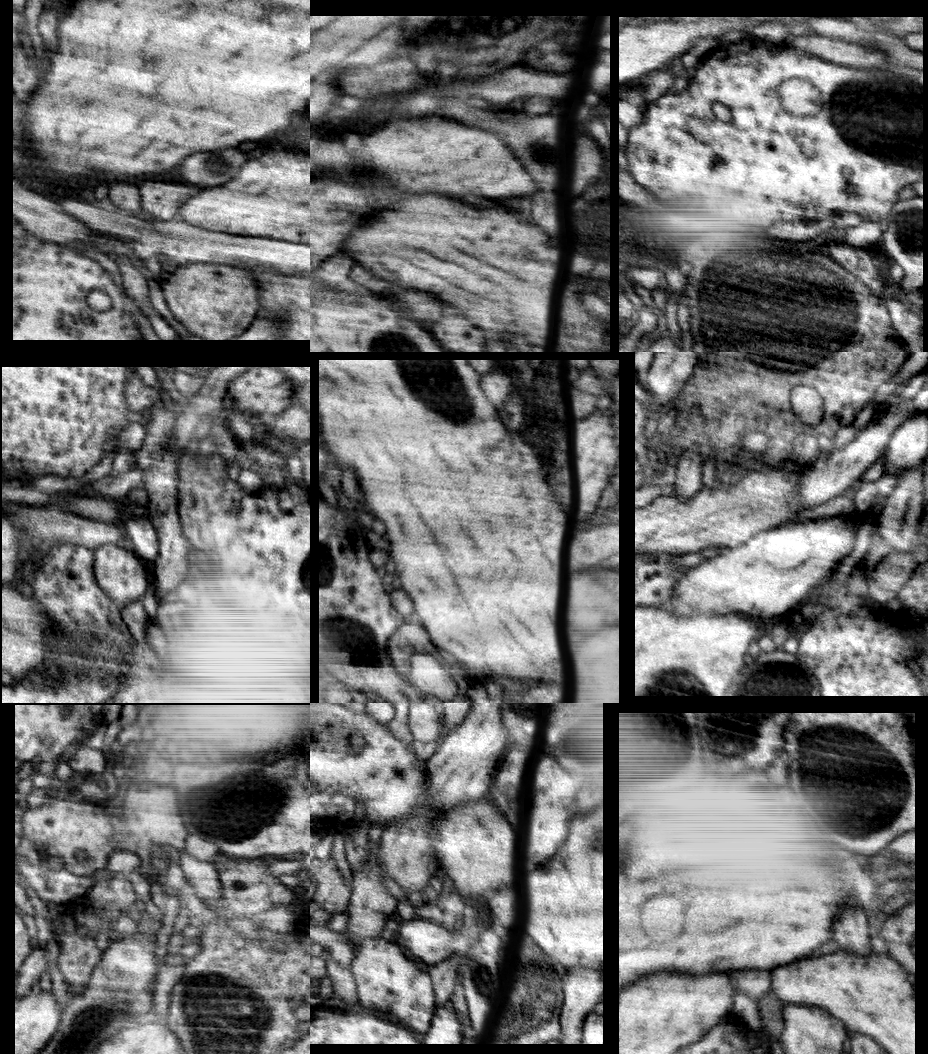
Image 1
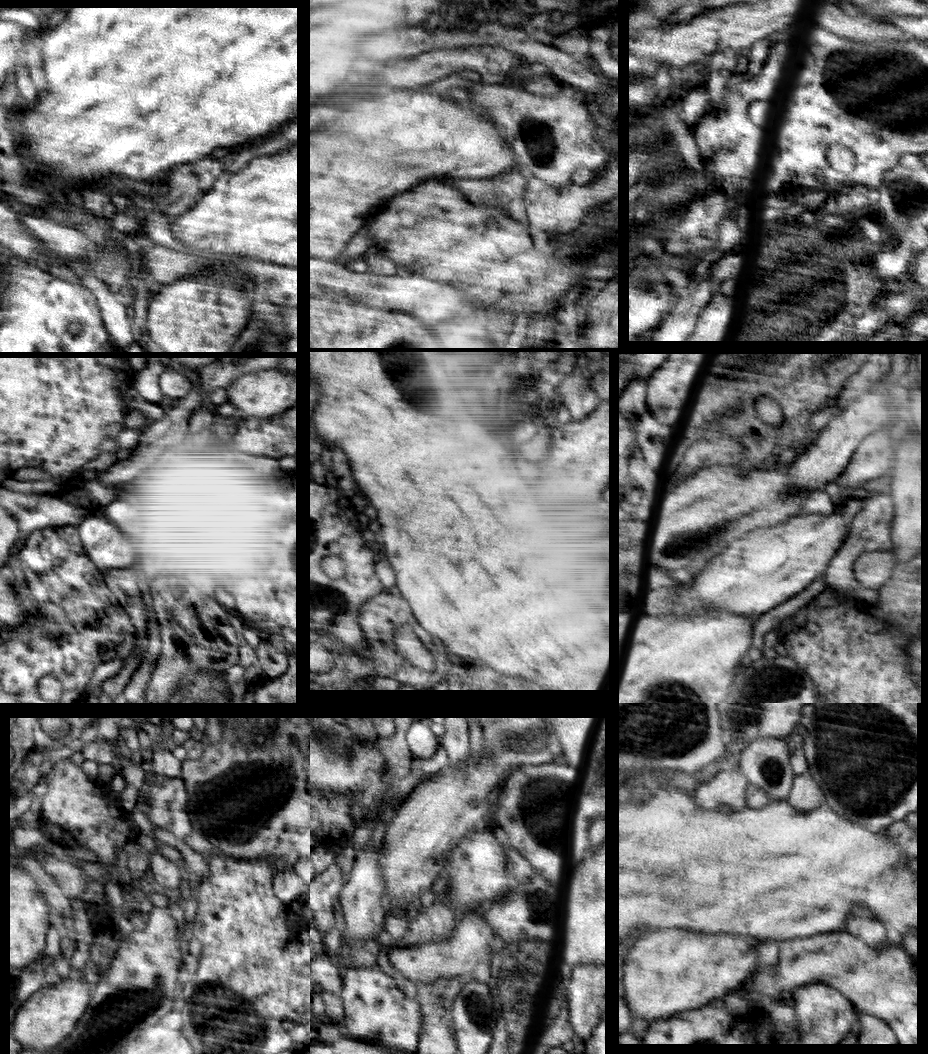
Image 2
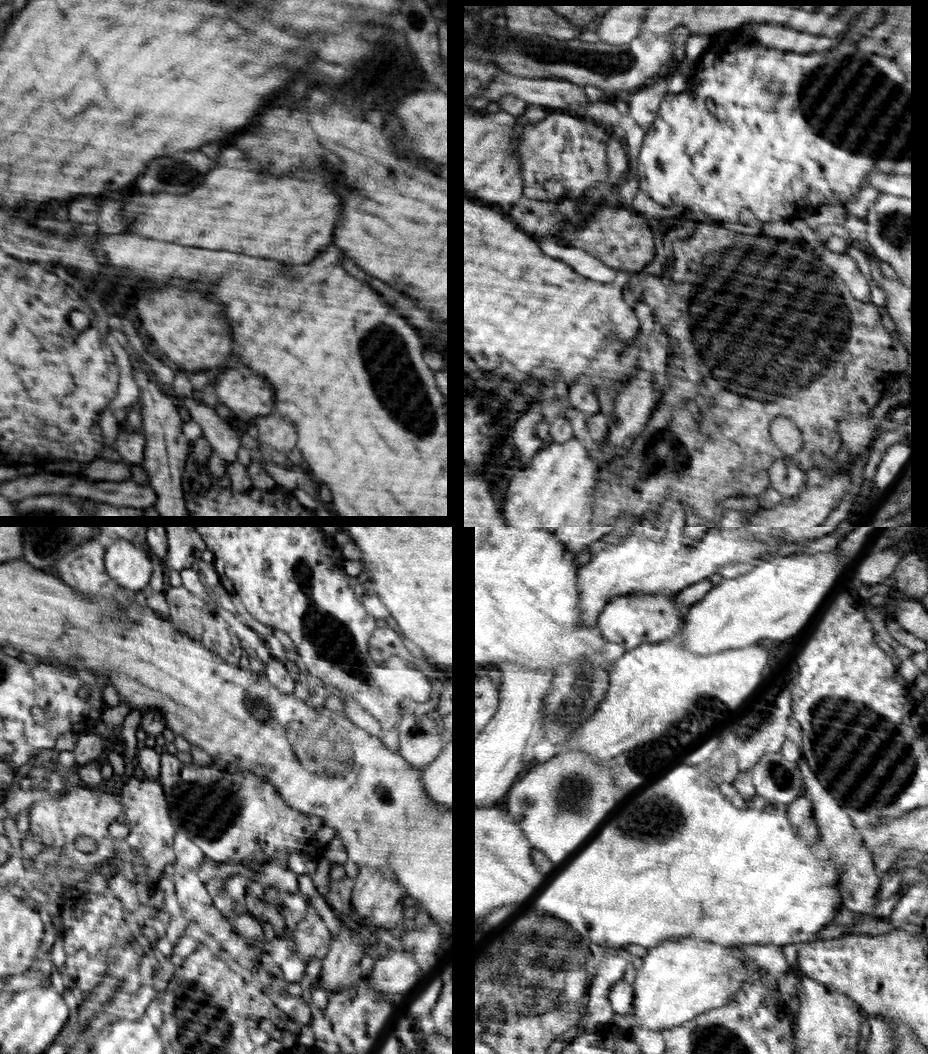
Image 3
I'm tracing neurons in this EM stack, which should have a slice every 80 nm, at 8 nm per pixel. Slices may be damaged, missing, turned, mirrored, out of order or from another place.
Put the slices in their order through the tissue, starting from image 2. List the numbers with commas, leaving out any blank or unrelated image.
2, 1, 3

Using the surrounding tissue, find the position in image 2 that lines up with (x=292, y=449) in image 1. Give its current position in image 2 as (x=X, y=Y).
(x=282, y=452)

